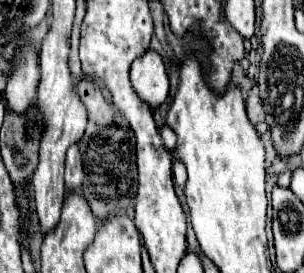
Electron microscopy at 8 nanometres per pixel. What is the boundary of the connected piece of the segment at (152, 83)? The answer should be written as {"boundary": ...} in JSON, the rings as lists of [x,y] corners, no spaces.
{"boundary":[[[146,50],[140,58],[134,60],[130,70],[130,80],[138,96],[148,102],[152,108],[164,104],[170,90],[170,80],[166,74],[166,66],[154,50]]]}

